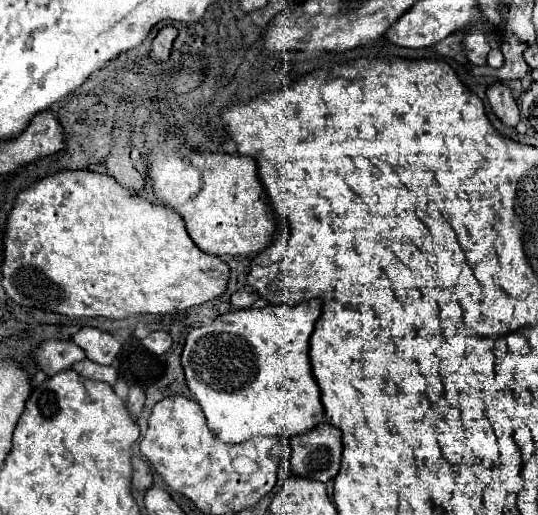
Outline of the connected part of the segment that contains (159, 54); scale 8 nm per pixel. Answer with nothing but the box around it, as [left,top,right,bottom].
[149,25,177,63]

